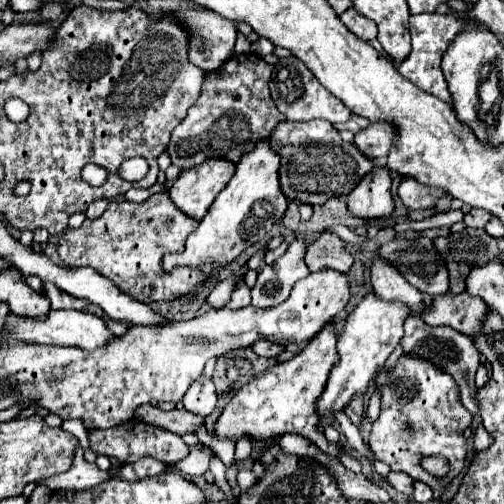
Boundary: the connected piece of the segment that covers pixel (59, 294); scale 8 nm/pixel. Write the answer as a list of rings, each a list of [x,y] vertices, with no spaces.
[[[44,281],[42,283],[44,287],[44,295],[52,301],[52,309],[76,309],[76,311],[86,311],[86,313],[92,313],[96,317],[102,317],[104,311],[96,305],[90,305],[88,301],[82,301],[82,299],[76,299],[76,297],[70,297],[68,293],[60,291],[54,283],[50,281]]]

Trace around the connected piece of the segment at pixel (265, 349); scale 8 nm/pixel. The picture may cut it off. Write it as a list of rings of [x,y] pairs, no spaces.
[[[256,341],[256,345],[252,345],[252,351],[260,357],[278,357],[286,347],[270,343],[270,341]]]

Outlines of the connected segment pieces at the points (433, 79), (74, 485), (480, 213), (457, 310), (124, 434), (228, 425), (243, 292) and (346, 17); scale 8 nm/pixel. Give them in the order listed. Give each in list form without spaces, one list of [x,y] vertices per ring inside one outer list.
[[[420,13],[410,17],[410,33],[412,33],[412,53],[410,57],[400,63],[398,71],[408,81],[418,85],[422,91],[436,95],[438,99],[450,103],[450,93],[444,81],[444,75],[440,73],[440,59],[444,55],[444,49],[448,43],[452,43],[452,37],[464,27],[464,23],[454,15],[436,15],[436,13]]]
[[[79,445],[76,449],[76,457],[68,471],[62,475],[53,475],[44,480],[39,480],[38,485],[42,483],[51,491],[61,489],[90,489],[108,479],[106,471],[100,471],[95,463],[88,463],[83,457],[84,450]]]
[[[474,207],[474,209],[464,217],[464,223],[466,223],[466,227],[484,227],[490,219],[492,219],[492,213]]]
[[[468,293],[458,295],[436,295],[432,305],[422,313],[422,319],[430,327],[448,325],[468,337],[474,337],[482,329],[482,317],[486,313],[486,303],[480,297],[472,297]]]
[[[126,421],[124,425],[118,425],[116,429],[96,429],[88,433],[88,439],[90,439],[90,449],[94,453],[114,457],[122,465],[134,463],[142,457],[154,457],[154,459],[164,461],[166,465],[174,465],[176,461],[188,455],[188,445],[182,441],[180,435],[154,427],[154,425],[144,425],[142,421]]]
[[[326,325],[302,353],[298,353],[290,361],[270,367],[268,371],[256,375],[250,383],[242,385],[222,409],[214,425],[214,433],[230,441],[238,441],[242,435],[248,435],[254,441],[272,441],[286,433],[298,433],[314,443],[320,451],[336,457],[338,447],[334,443],[328,443],[328,439],[320,431],[320,419],[316,415],[316,401],[326,387],[334,363],[336,331],[334,325]]]
[[[244,281],[238,285],[238,289],[232,293],[232,301],[230,301],[230,309],[240,309],[250,305],[250,289],[244,285]]]
[[[350,7],[348,11],[344,11],[344,13],[340,15],[340,21],[342,21],[356,37],[360,37],[360,39],[364,39],[364,41],[376,39],[376,33],[378,33],[376,23],[370,21],[370,19],[366,19],[366,17],[362,17],[360,13],[356,13],[354,7]]]

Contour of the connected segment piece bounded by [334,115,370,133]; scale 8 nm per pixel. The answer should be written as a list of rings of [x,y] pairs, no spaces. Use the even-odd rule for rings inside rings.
[[[352,115],[346,123],[342,123],[342,125],[334,125],[338,131],[352,131],[352,133],[358,133],[358,131],[362,131],[362,129],[366,129],[370,123],[366,121],[366,119],[362,119],[362,117],[356,117],[356,115]]]

